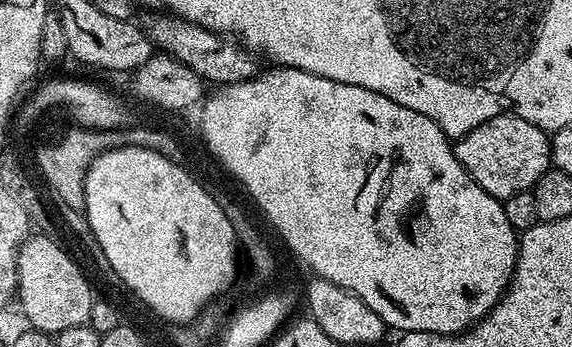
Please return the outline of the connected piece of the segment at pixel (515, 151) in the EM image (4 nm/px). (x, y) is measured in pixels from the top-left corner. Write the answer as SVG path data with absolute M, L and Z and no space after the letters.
M506 114L491 118L488 124L475 126L475 130L456 141L455 151L474 182L483 186L487 194L503 202L511 198L511 194L530 191L539 177L550 171L550 143L550 133L523 118Z

